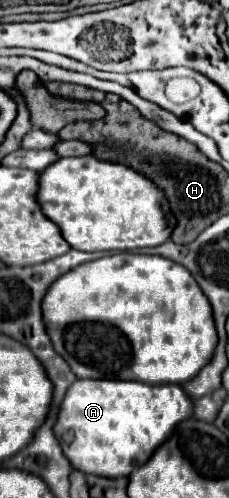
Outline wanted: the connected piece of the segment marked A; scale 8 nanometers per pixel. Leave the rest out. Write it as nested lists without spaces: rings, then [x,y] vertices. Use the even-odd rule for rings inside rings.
[[[75,380],[61,404],[57,438],[75,470],[121,478],[145,464],[173,436],[173,428],[193,416],[193,400],[179,384],[143,384],[133,380]]]

